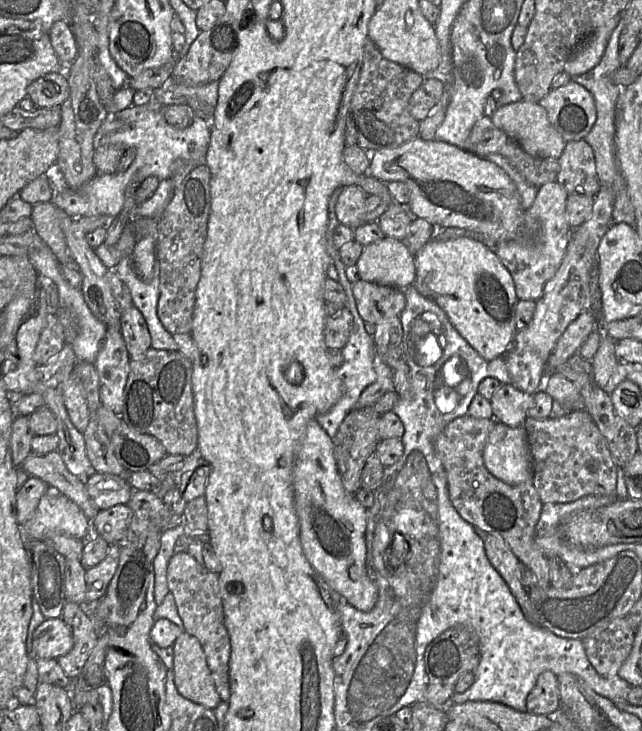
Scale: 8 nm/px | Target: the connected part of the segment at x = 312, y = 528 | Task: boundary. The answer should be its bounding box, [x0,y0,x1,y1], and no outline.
[293,419,378,611]

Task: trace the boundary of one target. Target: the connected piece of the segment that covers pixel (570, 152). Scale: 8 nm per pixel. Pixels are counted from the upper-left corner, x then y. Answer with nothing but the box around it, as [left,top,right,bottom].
[556,139,601,196]

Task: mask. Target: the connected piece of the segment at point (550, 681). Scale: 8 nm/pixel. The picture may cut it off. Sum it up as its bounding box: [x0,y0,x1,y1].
[526,671,560,715]

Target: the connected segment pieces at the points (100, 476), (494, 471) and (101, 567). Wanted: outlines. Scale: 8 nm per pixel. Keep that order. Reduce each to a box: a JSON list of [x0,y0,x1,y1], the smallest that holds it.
[[85,472,134,510],[483,421,533,484],[85,544,122,602]]

